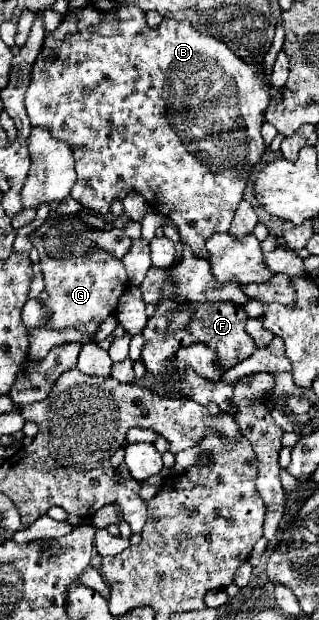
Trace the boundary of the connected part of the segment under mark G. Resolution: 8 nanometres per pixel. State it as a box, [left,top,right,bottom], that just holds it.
[33,238,127,330]

